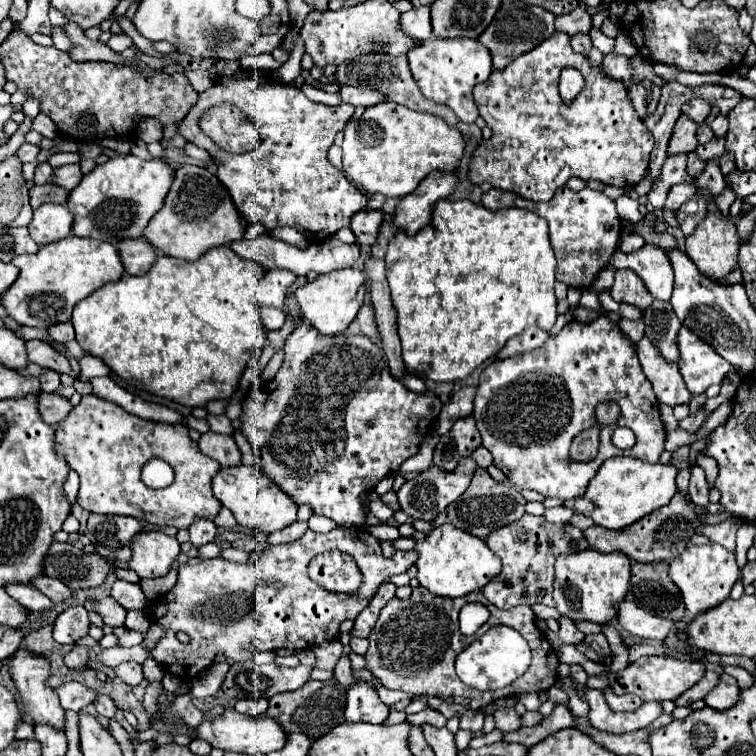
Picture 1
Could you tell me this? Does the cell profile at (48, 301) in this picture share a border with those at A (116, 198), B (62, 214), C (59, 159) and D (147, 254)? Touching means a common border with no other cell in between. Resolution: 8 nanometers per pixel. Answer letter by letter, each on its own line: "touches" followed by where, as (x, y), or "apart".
A: touches (94, 238)
B: touches (56, 240)
C: apart
D: touches (120, 259)

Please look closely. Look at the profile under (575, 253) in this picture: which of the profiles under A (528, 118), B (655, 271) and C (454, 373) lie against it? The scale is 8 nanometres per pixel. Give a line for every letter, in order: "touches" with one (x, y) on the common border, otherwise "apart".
A: touches (552, 195)
B: touches (611, 256)
C: touches (549, 242)

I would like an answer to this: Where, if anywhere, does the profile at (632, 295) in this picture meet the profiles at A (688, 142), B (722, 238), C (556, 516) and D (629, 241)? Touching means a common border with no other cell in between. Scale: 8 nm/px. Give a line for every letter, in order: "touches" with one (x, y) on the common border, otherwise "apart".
A: apart
B: apart
C: apart
D: apart

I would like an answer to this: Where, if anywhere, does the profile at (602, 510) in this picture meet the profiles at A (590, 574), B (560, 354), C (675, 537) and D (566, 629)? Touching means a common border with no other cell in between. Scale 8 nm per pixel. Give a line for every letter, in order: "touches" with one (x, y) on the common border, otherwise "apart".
A: apart
B: touches (600, 466)
C: touches (637, 520)
D: apart

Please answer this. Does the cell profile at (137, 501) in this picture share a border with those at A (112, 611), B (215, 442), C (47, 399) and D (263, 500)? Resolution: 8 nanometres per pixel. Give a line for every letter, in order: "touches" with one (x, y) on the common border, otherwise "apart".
A: apart
B: touches (208, 456)
C: touches (64, 417)
D: touches (212, 489)

